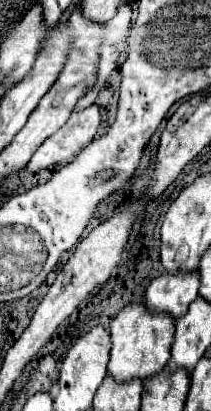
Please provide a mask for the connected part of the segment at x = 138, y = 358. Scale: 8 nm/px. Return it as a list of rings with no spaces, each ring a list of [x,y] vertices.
[[[133,303],[121,309],[121,313],[111,321],[111,357],[107,365],[107,373],[115,377],[115,381],[133,381],[159,375],[167,361],[169,361],[169,349],[173,343],[173,319],[163,315],[153,315],[145,309],[145,305]]]

